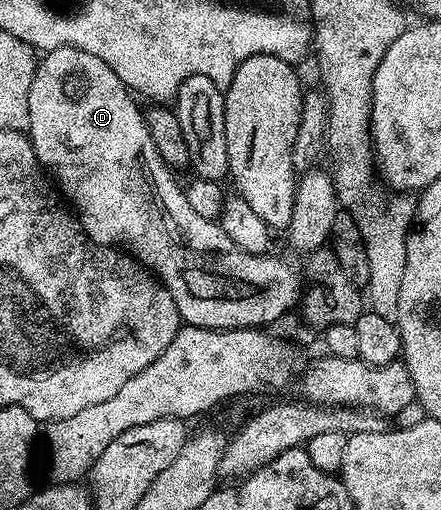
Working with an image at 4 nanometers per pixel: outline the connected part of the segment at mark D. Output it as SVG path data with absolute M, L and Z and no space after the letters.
M61 47L50 49L38 62L29 88L30 123L27 134L31 138L31 145L40 164L48 170L53 169L56 186L60 189L62 196L72 205L76 216L79 218L79 225L89 235L91 241L97 242L98 245L121 248L139 261L140 264L150 269L173 296L179 316L186 324L196 325L202 329L258 329L269 326L275 319L280 319L281 315L292 312L301 297L300 270L298 273L289 260L277 255L273 256L273 253L258 255L241 251L216 220L209 221L193 210L186 199L182 186L175 181L174 172L161 159L156 144L153 143L152 136L149 135L143 117L144 112L142 108L137 107L134 100L136 101L136 98L127 86L121 83L111 67L106 66L101 59L94 57L94 55L81 51L80 48Z

